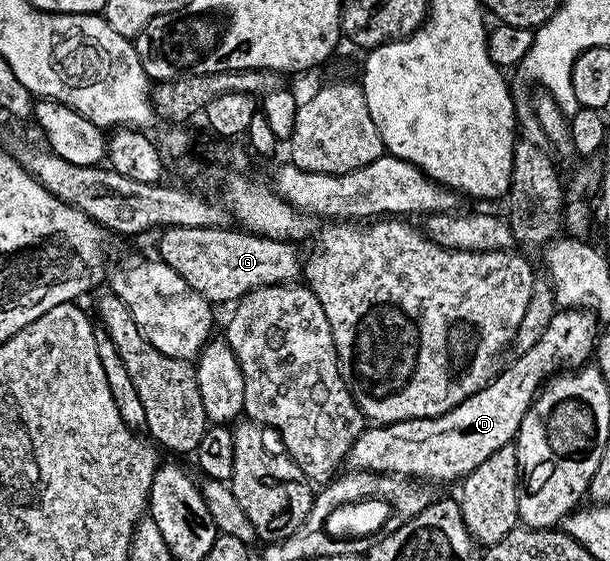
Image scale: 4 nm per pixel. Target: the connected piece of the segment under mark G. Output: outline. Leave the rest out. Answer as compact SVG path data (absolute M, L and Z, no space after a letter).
M178 227L165 228L160 237L159 260L165 261L194 291L201 293L209 303L229 301L235 303L249 296L251 289L264 289L267 285L288 285L302 277L302 257L295 253L287 241L261 237L258 233L241 231L236 227Z

